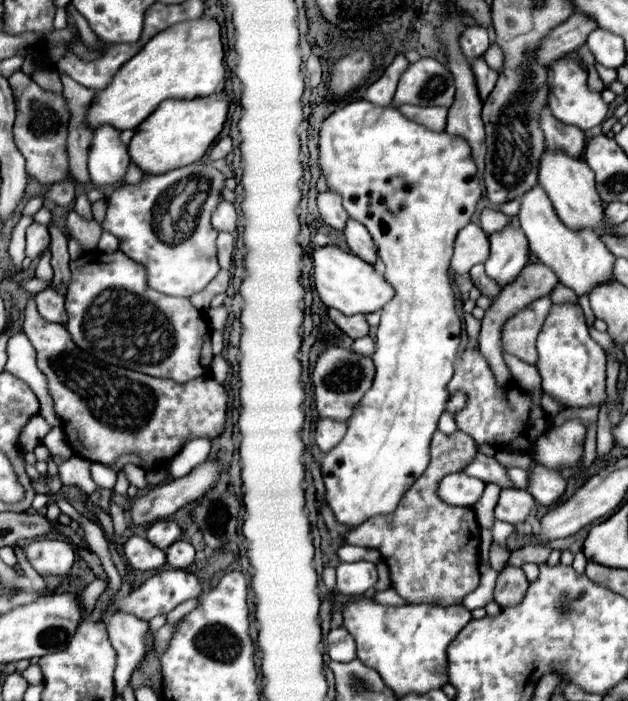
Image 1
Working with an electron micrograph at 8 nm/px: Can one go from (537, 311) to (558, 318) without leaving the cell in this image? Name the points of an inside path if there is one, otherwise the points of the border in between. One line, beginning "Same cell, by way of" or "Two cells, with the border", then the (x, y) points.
Two cells, with the border (535, 365), (538, 361), (537, 337), (548, 314), (551, 312), (553, 304)

